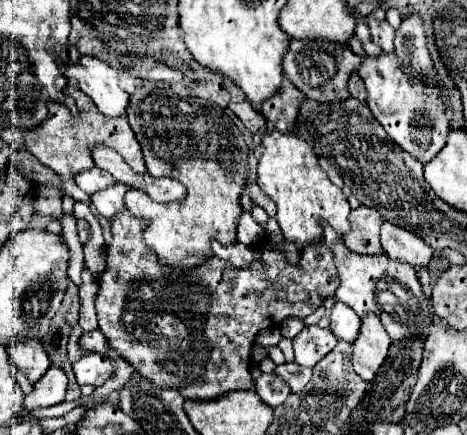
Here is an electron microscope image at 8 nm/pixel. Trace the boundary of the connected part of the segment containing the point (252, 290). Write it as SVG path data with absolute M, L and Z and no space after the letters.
M127 208L109 222L113 240L105 250L107 266L99 276L99 292L95 298L99 330L141 376L149 378L157 388L177 388L187 400L203 402L233 390L253 388L249 358L259 330L281 324L285 318L303 320L305 316L313 314L325 298L335 296L339 286L333 254L323 244L323 240L305 246L305 250L301 250L301 258L295 264L289 264L283 252L275 252L273 242L261 240L253 244L255 256L251 268L243 270L229 266L229 262L221 262L221 258L211 254L205 266L177 274L175 270L165 270L165 266L157 262L157 254L145 246L141 230L145 230L147 222L133 218Z

